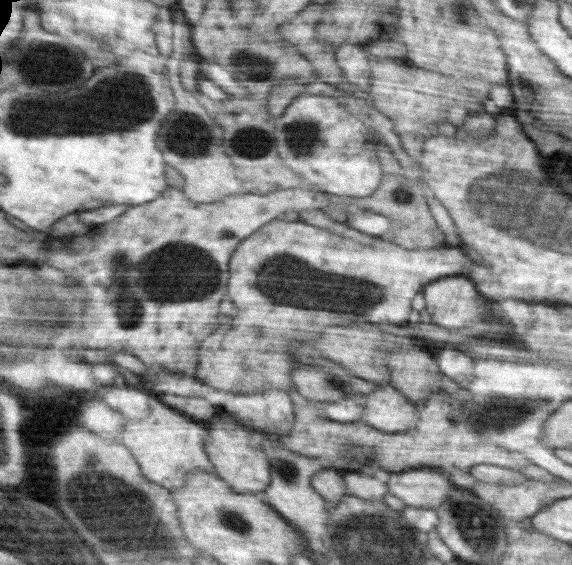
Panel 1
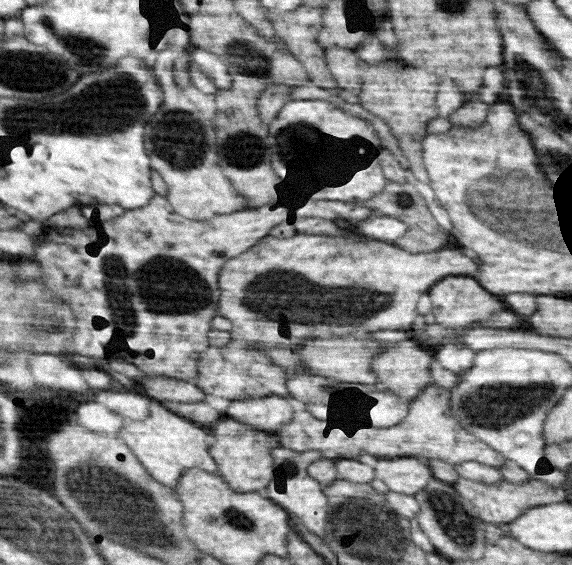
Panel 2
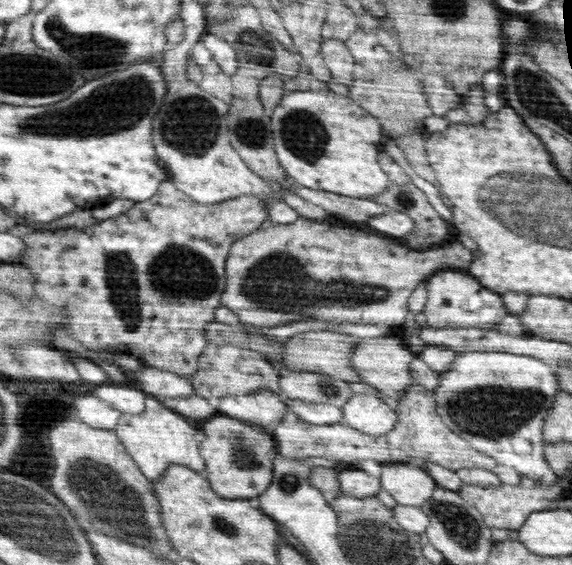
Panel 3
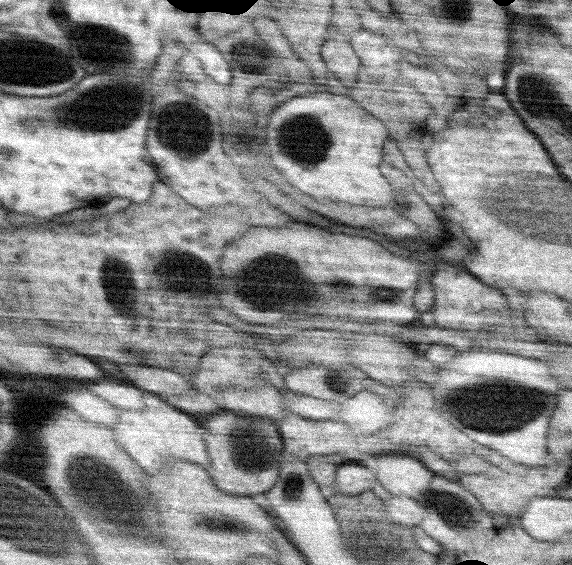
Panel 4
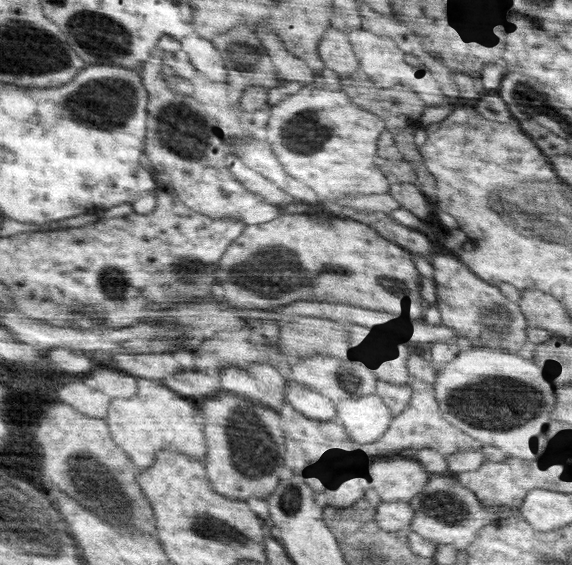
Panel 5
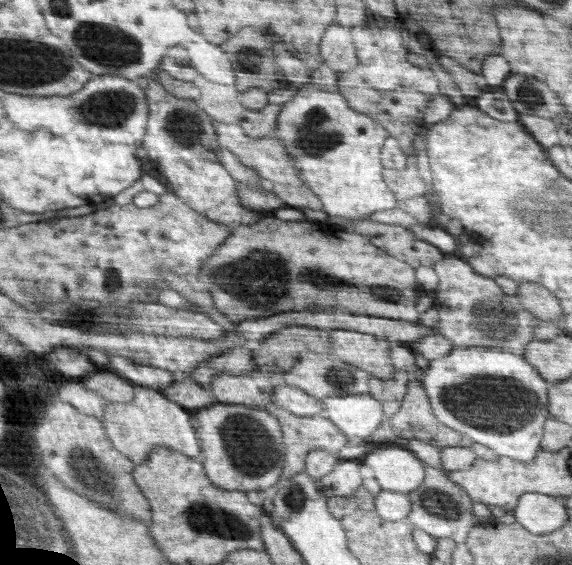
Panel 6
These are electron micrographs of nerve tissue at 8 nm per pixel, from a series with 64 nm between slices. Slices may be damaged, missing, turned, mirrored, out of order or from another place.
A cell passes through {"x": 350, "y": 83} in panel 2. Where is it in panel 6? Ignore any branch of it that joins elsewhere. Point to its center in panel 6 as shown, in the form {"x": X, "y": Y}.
{"x": 338, "y": 51}

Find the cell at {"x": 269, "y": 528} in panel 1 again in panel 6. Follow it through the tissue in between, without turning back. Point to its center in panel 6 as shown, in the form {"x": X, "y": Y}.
{"x": 197, "y": 525}

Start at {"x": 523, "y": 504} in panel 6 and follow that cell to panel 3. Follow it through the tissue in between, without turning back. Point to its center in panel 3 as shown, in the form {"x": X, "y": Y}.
{"x": 548, "y": 533}

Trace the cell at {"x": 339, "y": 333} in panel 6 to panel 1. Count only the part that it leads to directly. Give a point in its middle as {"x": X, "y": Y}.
{"x": 419, "y": 374}

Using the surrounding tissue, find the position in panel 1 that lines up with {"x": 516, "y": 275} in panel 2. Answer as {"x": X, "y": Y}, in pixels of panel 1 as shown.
{"x": 512, "y": 278}

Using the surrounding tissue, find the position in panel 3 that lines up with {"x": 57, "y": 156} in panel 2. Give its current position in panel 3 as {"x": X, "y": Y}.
{"x": 61, "y": 161}

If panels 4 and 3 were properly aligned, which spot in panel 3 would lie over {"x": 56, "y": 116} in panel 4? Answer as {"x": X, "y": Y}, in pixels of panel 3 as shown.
{"x": 54, "y": 124}

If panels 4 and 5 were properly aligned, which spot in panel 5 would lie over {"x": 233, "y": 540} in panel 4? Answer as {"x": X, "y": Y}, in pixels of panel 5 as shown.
{"x": 231, "y": 546}

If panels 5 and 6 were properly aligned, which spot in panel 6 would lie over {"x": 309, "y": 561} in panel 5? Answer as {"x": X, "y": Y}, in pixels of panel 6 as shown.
{"x": 314, "y": 550}

